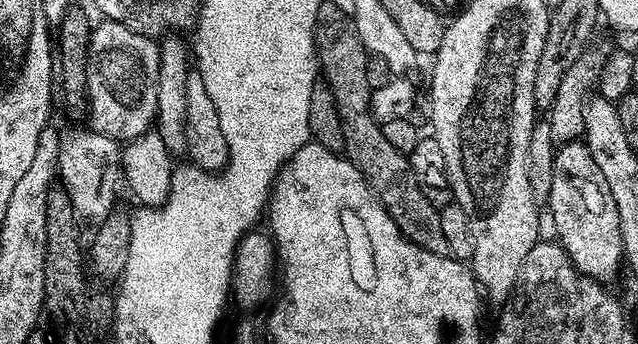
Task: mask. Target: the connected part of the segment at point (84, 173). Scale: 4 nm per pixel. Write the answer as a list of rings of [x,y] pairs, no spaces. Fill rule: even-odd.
[[[69,126],[61,132],[61,157],[59,158],[60,181],[69,193],[76,215],[82,221],[104,222],[113,212],[117,200],[117,183],[123,180],[121,171],[122,145],[107,134],[94,132],[88,126]]]

